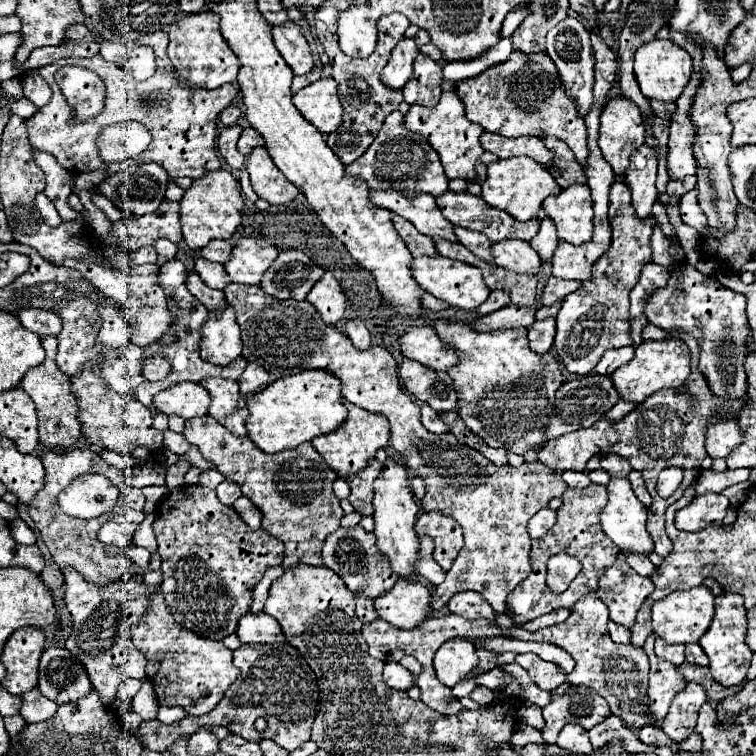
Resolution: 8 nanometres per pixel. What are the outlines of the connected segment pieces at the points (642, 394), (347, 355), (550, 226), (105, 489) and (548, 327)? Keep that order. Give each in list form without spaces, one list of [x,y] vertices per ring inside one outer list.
[[[664,338],[664,340],[644,340],[636,346],[634,358],[612,372],[612,382],[618,388],[620,398],[632,402],[644,402],[650,394],[664,388],[678,388],[690,376],[690,350],[680,338]]]
[[[228,284],[226,290],[226,302],[236,310],[236,320],[242,330],[242,342],[244,350],[242,356],[248,362],[262,364],[272,376],[288,376],[288,370],[330,370],[342,380],[342,394],[348,402],[362,406],[370,412],[380,412],[390,420],[390,440],[394,450],[404,458],[406,468],[412,476],[418,476],[426,484],[426,494],[420,500],[422,512],[442,512],[450,518],[454,518],[462,532],[464,532],[464,548],[460,556],[454,560],[452,568],[446,574],[446,580],[436,586],[436,592],[432,595],[431,606],[440,610],[458,592],[464,590],[476,590],[484,596],[486,602],[498,612],[506,612],[506,596],[518,586],[530,572],[528,562],[528,548],[530,548],[530,536],[528,536],[528,522],[530,518],[542,508],[548,506],[552,498],[560,498],[566,490],[566,482],[562,478],[554,478],[552,470],[546,468],[540,462],[522,464],[520,468],[514,466],[496,466],[486,456],[476,452],[474,448],[468,448],[462,444],[454,434],[432,434],[426,428],[422,428],[420,422],[420,406],[414,398],[410,398],[404,388],[398,382],[398,364],[394,356],[380,346],[370,346],[368,350],[358,350],[350,338],[340,332],[336,326],[330,326],[322,320],[322,316],[316,312],[316,308],[308,300],[274,300],[268,296],[260,286],[258,288],[246,288],[244,284]]]
[[[548,216],[542,220],[540,230],[538,230],[538,234],[530,240],[530,244],[532,244],[532,248],[542,256],[544,262],[552,258],[554,248],[558,246],[558,236],[556,236],[556,226],[554,226],[554,222],[552,222]]]
[[[86,474],[58,496],[58,504],[64,514],[76,518],[98,518],[108,514],[118,502],[118,488],[103,475]]]
[[[546,318],[542,322],[534,322],[530,326],[530,332],[528,332],[530,348],[536,354],[546,354],[554,344],[554,336],[556,336],[556,320],[554,318]]]

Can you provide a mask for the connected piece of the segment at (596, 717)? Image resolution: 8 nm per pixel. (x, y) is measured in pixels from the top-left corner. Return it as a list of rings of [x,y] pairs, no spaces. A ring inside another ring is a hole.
[[[570,688],[564,696],[552,696],[552,702],[542,708],[544,728],[542,738],[550,744],[556,742],[564,724],[574,722],[590,730],[610,714],[610,708],[602,696],[592,688]]]

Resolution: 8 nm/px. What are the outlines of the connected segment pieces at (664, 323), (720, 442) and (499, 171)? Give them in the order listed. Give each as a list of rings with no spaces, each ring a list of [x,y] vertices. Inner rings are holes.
[[[680,264],[672,270],[664,288],[658,288],[644,306],[646,318],[672,334],[688,332],[700,344],[700,370],[704,372],[710,390],[722,398],[734,398],[746,394],[746,344],[750,340],[746,320],[746,298],[730,288],[724,288],[710,276],[700,274],[688,264]]]
[[[736,418],[732,420],[718,420],[706,432],[706,450],[712,458],[726,458],[734,446],[742,440]]]
[[[518,156],[518,158],[508,158],[508,160],[498,160],[494,164],[488,164],[488,178],[482,182],[482,198],[490,206],[504,210],[522,222],[538,216],[544,198],[558,194],[560,190],[562,188],[556,184],[552,174],[546,172],[546,166],[538,164],[528,156]]]

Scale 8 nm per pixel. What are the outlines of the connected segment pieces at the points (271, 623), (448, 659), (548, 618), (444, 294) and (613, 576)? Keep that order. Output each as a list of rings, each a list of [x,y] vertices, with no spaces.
[[[246,612],[244,616],[240,616],[238,620],[238,628],[236,628],[236,636],[240,638],[240,642],[244,644],[274,644],[274,642],[284,642],[280,624],[260,612]]]
[[[460,638],[444,642],[434,656],[436,676],[444,686],[450,688],[456,682],[464,680],[476,666],[478,666],[478,656],[474,644]]]
[[[560,608],[560,610],[554,610],[554,612],[550,612],[550,614],[546,614],[546,616],[540,616],[538,620],[532,620],[530,624],[524,624],[524,628],[528,628],[528,630],[540,630],[540,628],[544,628],[544,626],[560,624],[560,622],[564,622],[568,616],[570,616],[570,610]]]
[[[420,256],[414,258],[412,262],[412,270],[414,270],[414,278],[416,282],[430,292],[434,298],[444,300],[446,304],[450,304],[452,308],[462,308],[462,310],[476,310],[490,294],[488,286],[482,280],[482,274],[476,266],[470,266],[466,262],[458,262],[458,260],[450,260],[444,256],[438,258],[430,258],[430,256]]]
[[[620,554],[618,560],[606,570],[606,576],[602,576],[602,584],[596,596],[608,606],[610,618],[614,622],[632,628],[638,608],[652,592],[652,580],[634,572],[626,558]]]

